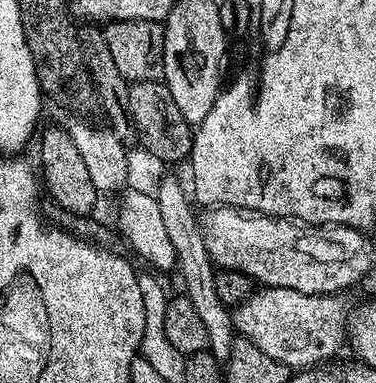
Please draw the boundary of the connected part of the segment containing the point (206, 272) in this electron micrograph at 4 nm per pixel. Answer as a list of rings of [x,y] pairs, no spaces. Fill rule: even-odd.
[[[165,174],[158,181],[156,198],[159,202],[159,214],[163,214],[163,227],[171,237],[171,246],[175,246],[177,268],[179,273],[181,272],[182,282],[185,283],[183,294],[191,302],[191,306],[195,306],[195,311],[199,313],[199,318],[207,329],[208,351],[212,352],[215,359],[224,362],[231,354],[231,346],[235,339],[233,318],[230,309],[223,302],[219,302],[219,294],[215,290],[215,265],[204,245],[204,234],[201,232],[198,213],[193,213],[194,201],[186,185],[184,188],[170,174]]]

